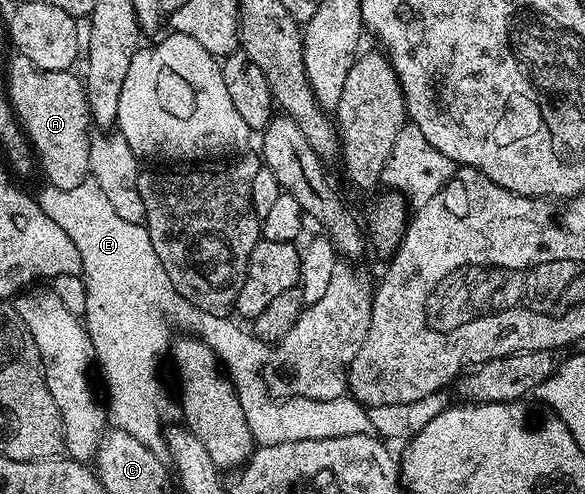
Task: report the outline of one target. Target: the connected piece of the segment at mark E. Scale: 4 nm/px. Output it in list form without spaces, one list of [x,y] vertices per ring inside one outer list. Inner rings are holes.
[[[90,178],[79,182],[79,186],[75,186],[72,190],[59,190],[53,185],[48,185],[46,189],[38,196],[37,201],[41,209],[53,222],[58,223],[67,236],[75,243],[75,248],[79,250],[82,280],[87,290],[87,310],[83,317],[83,323],[89,329],[89,337],[95,349],[95,356],[98,361],[105,360],[105,392],[109,395],[109,404],[107,400],[107,416],[111,421],[113,428],[122,428],[127,434],[131,434],[135,438],[139,438],[139,442],[146,444],[148,448],[160,449],[163,444],[163,428],[161,432],[161,384],[157,381],[157,367],[161,364],[161,359],[166,359],[167,353],[171,348],[171,341],[174,339],[173,328],[178,328],[181,334],[192,334],[199,338],[202,343],[213,348],[213,353],[217,355],[221,361],[224,371],[230,380],[233,381],[233,388],[237,392],[239,402],[243,406],[243,410],[247,414],[247,426],[251,426],[251,434],[254,441],[258,445],[266,444],[267,446],[275,446],[283,442],[307,442],[317,438],[343,438],[351,434],[363,434],[370,431],[370,424],[367,411],[362,405],[358,404],[352,396],[346,394],[339,400],[304,400],[303,398],[295,398],[294,400],[277,400],[269,395],[269,391],[265,388],[265,364],[269,361],[271,355],[270,345],[264,344],[259,338],[253,336],[252,331],[248,327],[242,326],[236,319],[228,320],[230,317],[225,314],[216,312],[205,312],[202,308],[197,308],[191,302],[187,302],[177,293],[175,286],[171,286],[171,278],[167,278],[167,270],[163,270],[163,262],[159,262],[159,254],[155,254],[155,246],[151,246],[151,238],[149,237],[149,229],[144,224],[136,224],[135,222],[123,222],[123,218],[119,218],[119,214],[115,214],[115,210],[111,206],[111,202],[107,202],[107,198],[103,198],[103,190],[97,185],[97,181]]]

